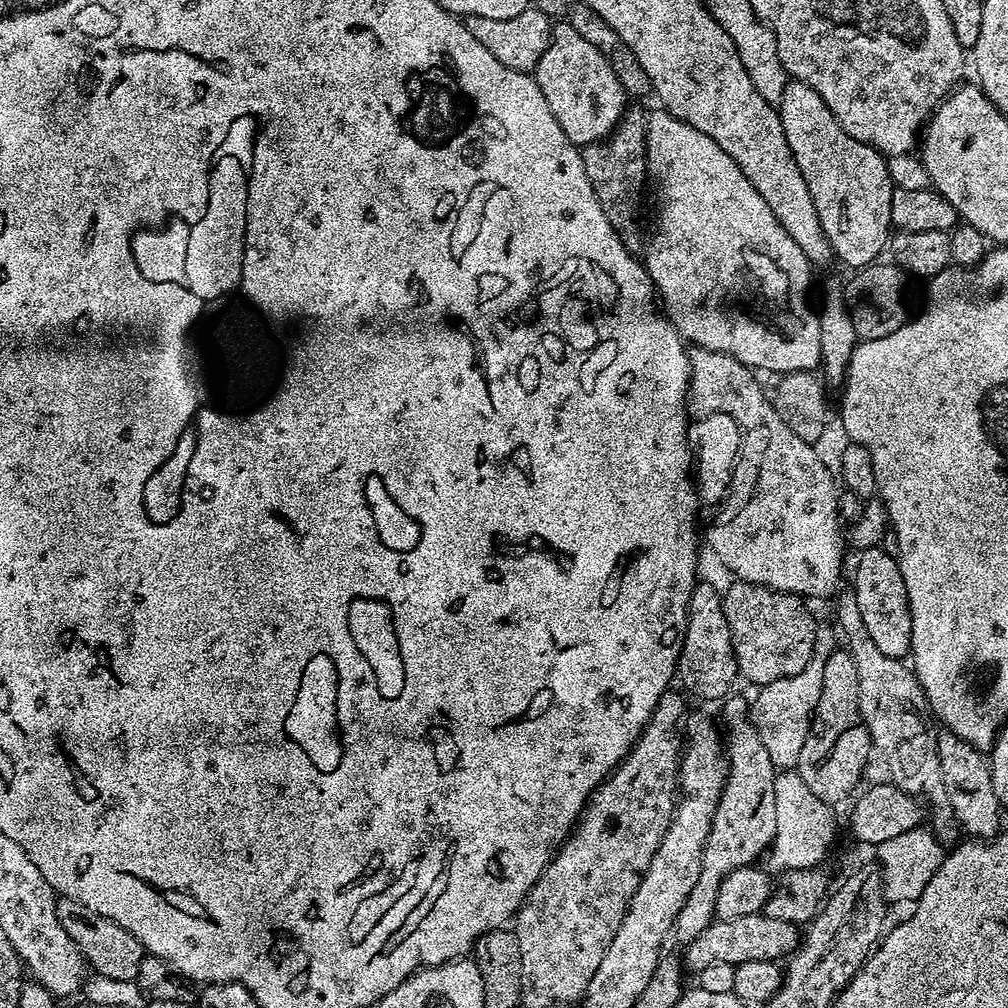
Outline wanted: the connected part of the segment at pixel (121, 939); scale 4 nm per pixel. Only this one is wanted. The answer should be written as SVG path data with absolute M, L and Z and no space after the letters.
M65 896L56 901L56 917L58 922L62 922L62 930L70 934L70 942L74 942L74 946L78 946L78 950L84 955L85 965L95 975L121 982L136 979L138 966L142 966L142 958L146 953L134 934L122 930L118 922L102 918L102 914L90 910L90 906L82 906L82 902L74 902Z

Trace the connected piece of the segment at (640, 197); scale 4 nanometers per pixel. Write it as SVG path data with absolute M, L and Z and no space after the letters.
M629 107L607 138L596 144L583 145L580 154L586 166L586 178L590 178L590 186L594 186L594 194L606 218L610 218L610 226L616 231L618 238L622 238L626 250L633 254L639 253L646 244L646 232L640 229L640 203L644 200L644 180L646 184L649 179L647 125L647 115Z

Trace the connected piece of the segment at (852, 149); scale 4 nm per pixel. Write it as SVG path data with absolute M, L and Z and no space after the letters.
M789 79L778 111L786 142L790 142L794 162L798 162L798 170L802 170L806 190L810 190L810 198L814 198L814 210L818 214L818 222L822 226L824 236L832 247L833 257L837 261L849 264L852 270L877 263L883 257L880 256L883 252L885 255L890 244L890 233L893 231L890 198L894 185L884 153L870 147L866 142L858 142L858 138L850 138L850 134L842 130L838 118L830 114L830 106L826 106L826 102L818 98L818 90L806 86L800 80Z

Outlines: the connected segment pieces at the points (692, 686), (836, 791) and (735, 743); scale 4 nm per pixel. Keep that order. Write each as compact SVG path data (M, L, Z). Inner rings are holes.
M697 582L690 594L687 619L682 629L680 657L676 663L676 676L684 683L683 691L700 700L723 701L738 681L736 655L730 638L730 626L724 617L721 589L712 584Z
M847 650L827 653L822 670L822 694L795 771L816 797L836 806L839 800L846 799L848 795L851 797L861 787L860 779L864 776L871 752L874 752L874 742L858 706L858 670L854 666L854 658Z
M729 695L722 704L728 777L722 790L722 798L718 802L718 810L714 810L710 838L706 838L706 850L702 854L702 874L698 874L698 882L694 882L694 890L690 890L686 906L682 906L676 919L674 936L682 942L698 938L698 934L702 934L702 930L712 924L716 916L718 890L726 874L755 865L759 861L756 859L759 856L761 859L771 848L772 839L776 836L774 782L778 772L774 762L770 762L766 746L762 746L762 738L758 738L758 730L752 725L749 701L736 695Z

